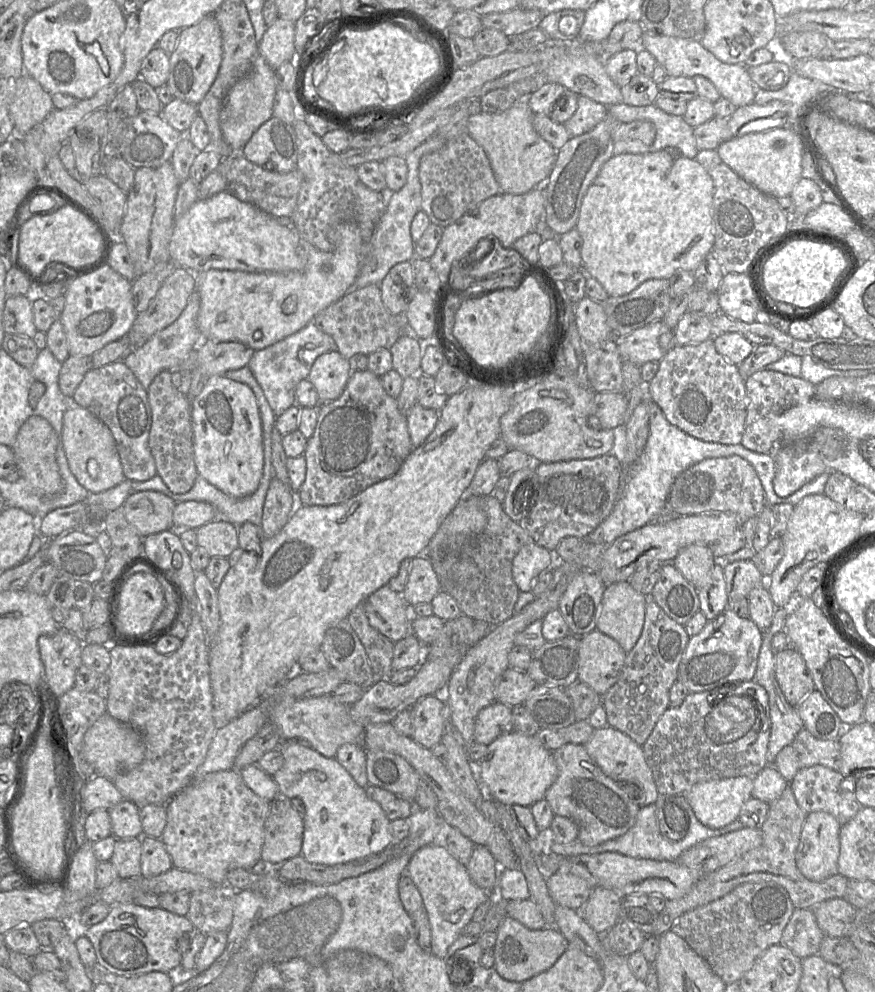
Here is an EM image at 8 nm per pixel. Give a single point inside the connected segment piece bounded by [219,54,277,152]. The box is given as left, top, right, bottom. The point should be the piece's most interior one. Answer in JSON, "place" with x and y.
{"place":[249,103]}

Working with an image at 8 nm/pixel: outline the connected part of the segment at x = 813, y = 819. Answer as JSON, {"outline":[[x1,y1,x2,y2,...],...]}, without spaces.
{"outline":[[827,812,807,814,795,853,797,868,804,877,822,881,838,873,841,827]]}

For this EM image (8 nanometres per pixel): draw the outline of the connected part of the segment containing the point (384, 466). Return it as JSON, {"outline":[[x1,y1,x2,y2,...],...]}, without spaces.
{"outline":[[368,369,353,370,341,396,334,401,321,403,317,408,316,427,307,440,303,454,306,460,305,480,295,493,298,504,341,504,368,487,393,476,413,450,407,416,400,411,397,399,385,392,380,377]]}

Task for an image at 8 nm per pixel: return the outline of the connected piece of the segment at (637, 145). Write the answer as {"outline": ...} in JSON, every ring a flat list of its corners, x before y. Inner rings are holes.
{"outline":[[619,103,609,105,608,112,619,123,629,123,635,120,648,120,656,127,656,137,651,145,646,145,640,140,620,140,614,143,613,155,643,154,667,150,669,152,678,152,684,157,694,159,699,152,693,133,694,128,684,120,683,116,668,114,658,108,654,103,647,106,631,106]]}

